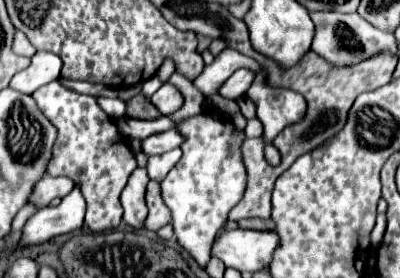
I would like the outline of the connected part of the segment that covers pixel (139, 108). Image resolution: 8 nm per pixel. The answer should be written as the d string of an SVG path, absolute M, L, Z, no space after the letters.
M142 94L134 96L132 100L126 102L128 104L128 110L126 110L126 116L130 118L140 118L140 120L154 120L160 116L160 112L156 110L154 104L150 104L150 100Z

